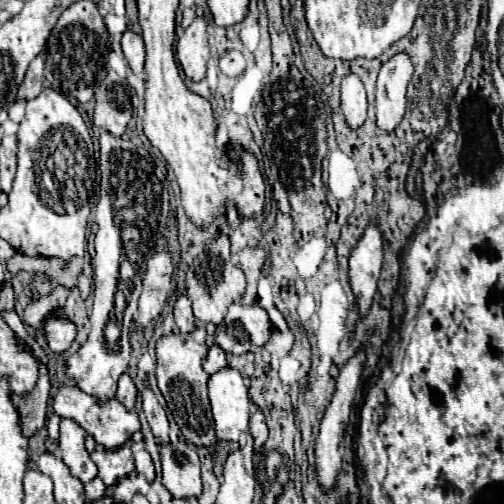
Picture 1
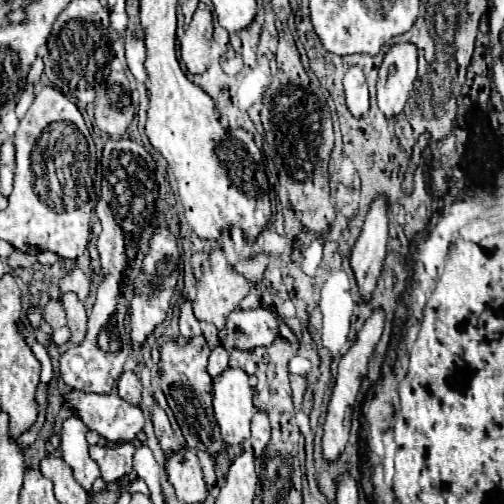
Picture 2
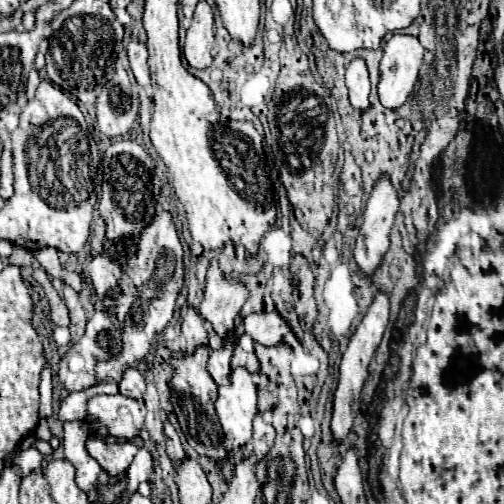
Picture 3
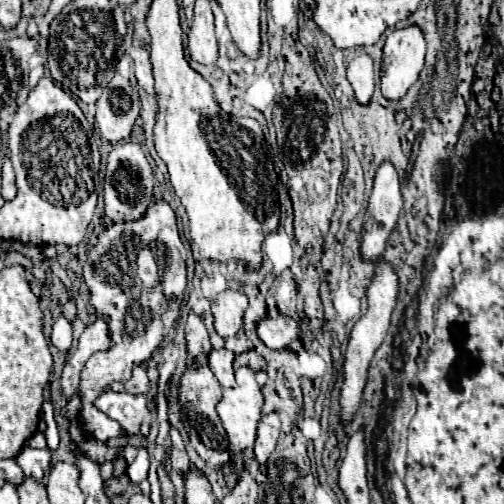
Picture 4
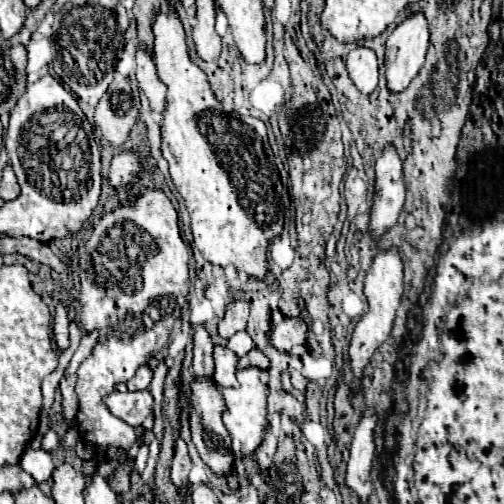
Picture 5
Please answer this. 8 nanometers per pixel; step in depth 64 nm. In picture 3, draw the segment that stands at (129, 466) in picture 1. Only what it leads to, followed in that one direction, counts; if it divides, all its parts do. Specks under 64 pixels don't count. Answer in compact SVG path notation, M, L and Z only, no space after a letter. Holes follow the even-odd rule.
M88 438L86 440L88 454L104 468L110 476L116 476L118 472L124 472L138 448L132 442L114 442L108 444L102 438Z

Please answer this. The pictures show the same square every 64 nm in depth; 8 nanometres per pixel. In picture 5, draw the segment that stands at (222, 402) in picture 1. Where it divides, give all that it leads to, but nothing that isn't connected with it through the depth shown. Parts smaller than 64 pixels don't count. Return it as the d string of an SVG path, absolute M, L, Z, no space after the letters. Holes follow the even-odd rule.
M246 368L238 372L238 388L224 388L222 396L226 402L226 412L224 412L224 424L230 432L231 450L234 456L250 456L256 452L256 448L262 444L264 430L268 424L266 418L266 396L268 396L268 386L260 380L260 370L258 368Z

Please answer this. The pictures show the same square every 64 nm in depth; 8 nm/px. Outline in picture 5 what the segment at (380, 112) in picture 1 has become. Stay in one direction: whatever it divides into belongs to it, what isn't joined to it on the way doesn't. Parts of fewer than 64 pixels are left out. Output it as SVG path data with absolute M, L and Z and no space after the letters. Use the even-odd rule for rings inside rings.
M412 12L400 22L386 42L386 80L392 92L402 92L424 64L430 44L428 20L422 12Z

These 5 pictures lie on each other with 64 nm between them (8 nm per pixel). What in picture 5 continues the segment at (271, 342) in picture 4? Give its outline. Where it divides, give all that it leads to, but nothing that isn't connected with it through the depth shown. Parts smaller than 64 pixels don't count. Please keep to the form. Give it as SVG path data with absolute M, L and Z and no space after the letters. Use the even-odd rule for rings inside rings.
M284 318L284 322L274 324L270 340L278 350L290 352L294 346L304 346L308 340L308 326L300 318Z

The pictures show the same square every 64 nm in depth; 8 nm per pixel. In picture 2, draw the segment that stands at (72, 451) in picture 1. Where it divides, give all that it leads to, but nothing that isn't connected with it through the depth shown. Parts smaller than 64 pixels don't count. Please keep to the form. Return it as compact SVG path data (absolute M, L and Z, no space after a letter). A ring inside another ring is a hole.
M68 418L62 424L62 458L74 470L78 484L90 492L94 480L100 476L98 464L88 456L88 442L86 442L86 424L80 418Z

